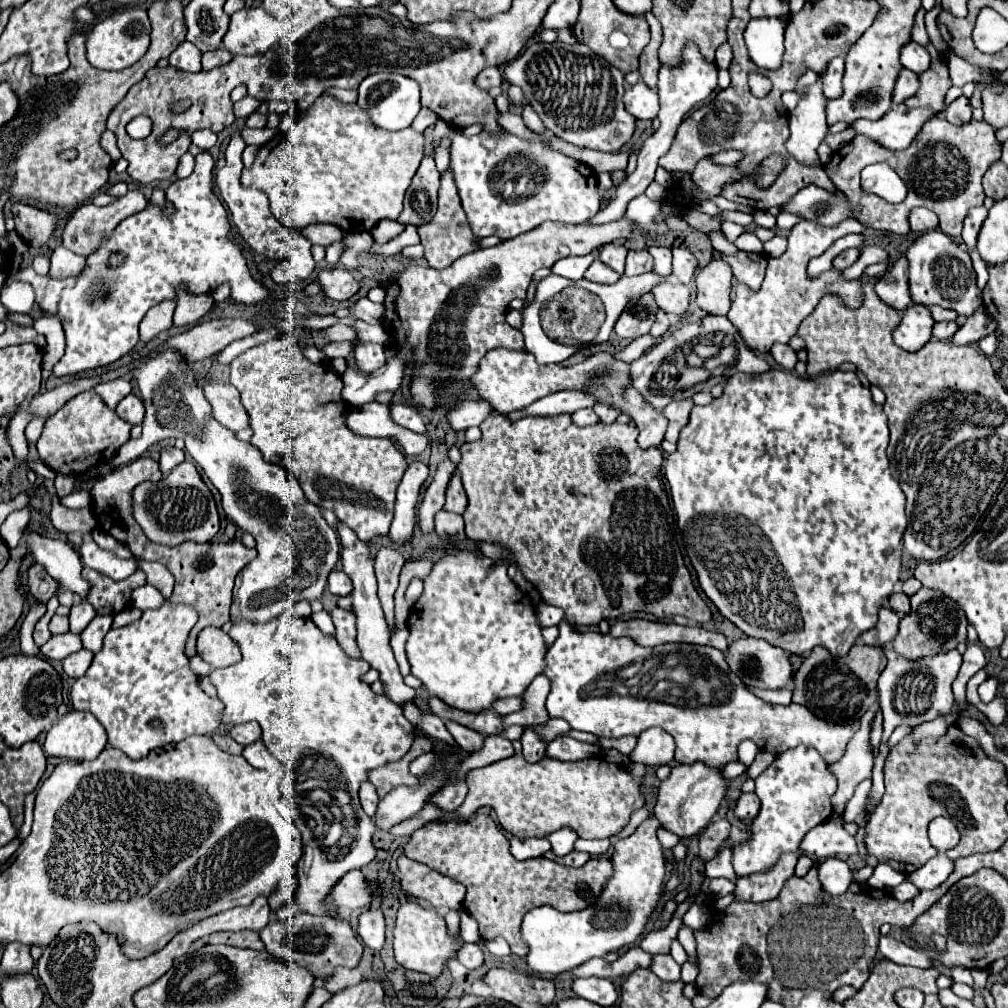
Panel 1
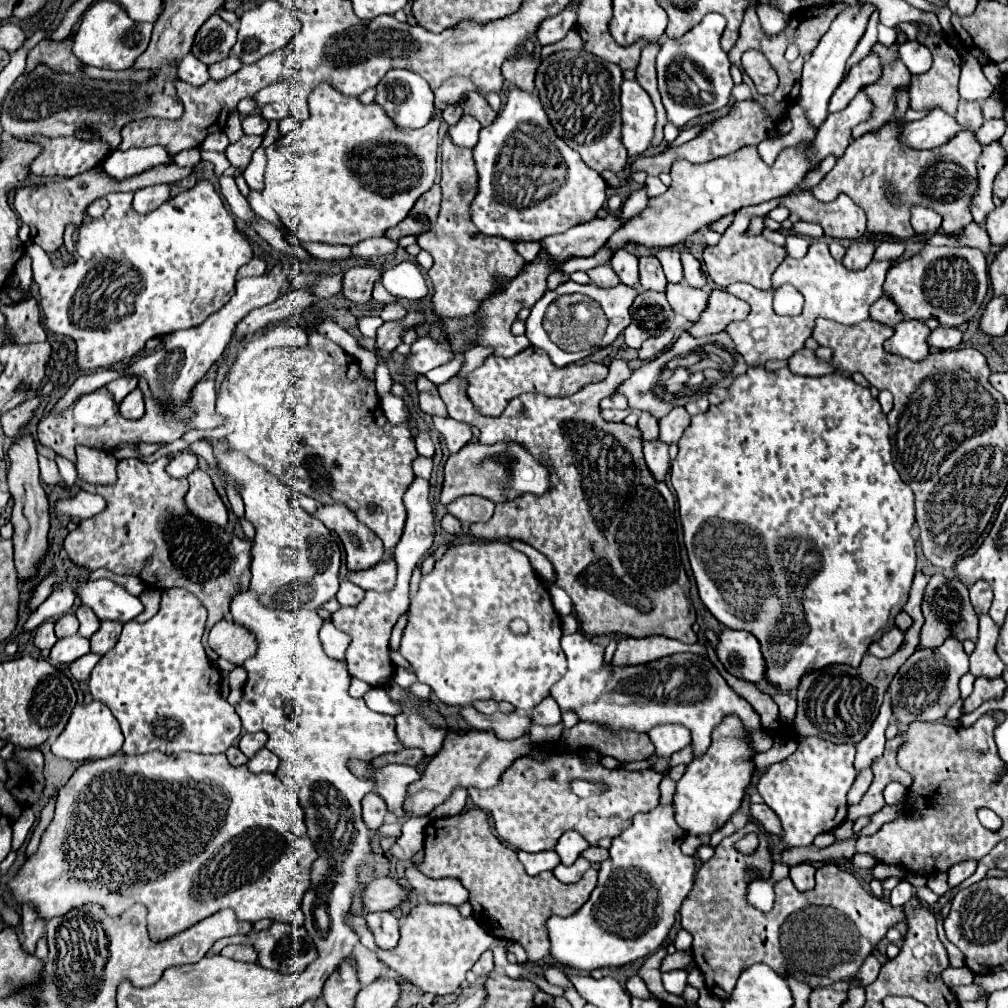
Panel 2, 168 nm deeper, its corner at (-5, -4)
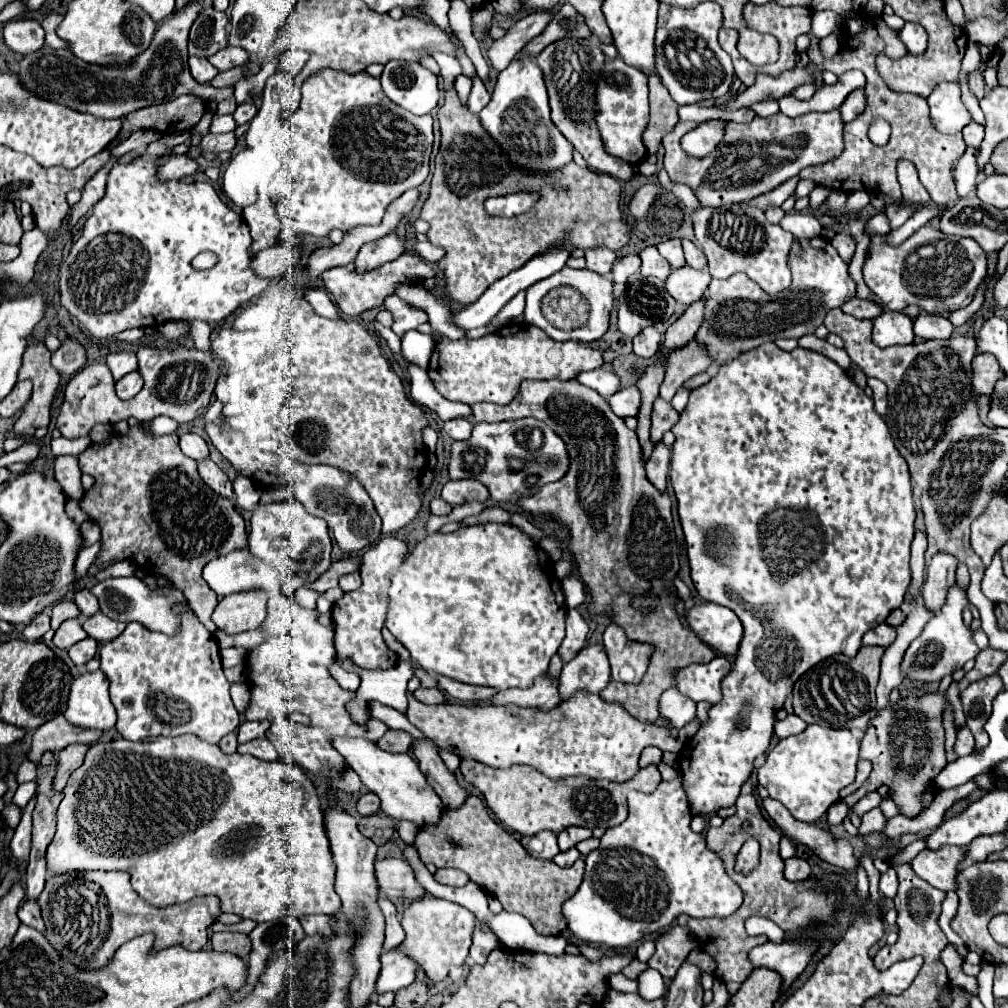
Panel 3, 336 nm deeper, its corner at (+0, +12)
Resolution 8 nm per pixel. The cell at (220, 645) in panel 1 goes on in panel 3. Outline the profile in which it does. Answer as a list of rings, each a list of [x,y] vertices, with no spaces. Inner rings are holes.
[[[247,590],[225,596],[213,612],[213,622],[227,634],[239,634],[259,628],[265,616],[267,616],[267,592]]]

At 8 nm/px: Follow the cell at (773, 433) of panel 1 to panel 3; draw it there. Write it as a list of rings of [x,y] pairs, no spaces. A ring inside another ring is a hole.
[[[767,342],[723,364],[715,378],[711,378],[705,386],[695,388],[691,392],[687,410],[681,414],[679,422],[675,424],[673,434],[677,436],[677,440],[671,448],[669,474],[671,474],[671,484],[679,502],[679,516],[681,516],[681,526],[687,540],[693,584],[703,600],[731,608],[743,624],[743,638],[739,642],[735,662],[731,666],[731,672],[721,682],[723,700],[711,706],[707,722],[691,738],[691,742],[685,744],[689,748],[679,752],[679,764],[681,764],[685,792],[691,808],[699,810],[701,814],[713,814],[719,808],[735,804],[741,792],[741,786],[747,782],[747,778],[753,772],[755,758],[763,754],[771,744],[777,710],[783,708],[787,696],[793,690],[793,684],[801,678],[801,674],[805,674],[817,662],[831,658],[835,654],[855,656],[857,650],[861,648],[863,634],[875,628],[877,624],[885,622],[891,610],[903,604],[907,586],[911,582],[909,548],[913,540],[915,504],[911,494],[911,478],[909,478],[907,462],[895,448],[887,424],[875,412],[873,400],[833,360],[805,348],[795,348],[793,352],[785,352],[777,348],[777,344]]]

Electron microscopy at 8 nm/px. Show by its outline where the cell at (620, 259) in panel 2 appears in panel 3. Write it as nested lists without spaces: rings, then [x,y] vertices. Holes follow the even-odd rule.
[[[627,254],[627,256],[619,258],[613,266],[613,282],[625,284],[629,276],[639,272],[639,266],[641,266],[641,258],[637,254]]]

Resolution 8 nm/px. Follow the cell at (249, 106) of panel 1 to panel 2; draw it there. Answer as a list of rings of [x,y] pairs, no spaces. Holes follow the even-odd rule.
[[[272,84],[272,86],[266,86],[264,90],[260,90],[256,96],[254,96],[254,102],[256,102],[256,108],[264,108],[266,104],[272,104],[272,102],[278,102],[286,96],[288,92],[288,84]]]

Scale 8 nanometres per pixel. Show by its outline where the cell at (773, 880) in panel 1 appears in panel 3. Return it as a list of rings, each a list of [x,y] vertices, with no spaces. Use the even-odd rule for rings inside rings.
[[[839,800],[835,806],[829,808],[827,820],[829,820],[829,824],[841,824],[847,818],[847,814],[849,814],[849,806],[843,800]]]

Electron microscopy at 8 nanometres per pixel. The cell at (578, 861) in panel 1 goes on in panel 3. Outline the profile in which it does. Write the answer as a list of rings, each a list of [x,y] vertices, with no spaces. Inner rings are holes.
[[[571,848],[571,850],[567,850],[567,852],[559,852],[559,854],[553,858],[553,862],[555,862],[557,866],[561,866],[561,868],[569,868],[569,866],[575,864],[575,860],[577,860],[579,856],[581,856],[579,850],[577,850],[577,848]]]

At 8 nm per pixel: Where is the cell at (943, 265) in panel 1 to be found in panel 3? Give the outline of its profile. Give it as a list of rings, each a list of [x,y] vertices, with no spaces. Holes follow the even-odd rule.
[[[931,226],[919,228],[899,246],[887,244],[885,236],[871,236],[869,256],[863,264],[865,284],[887,304],[889,310],[903,310],[905,306],[915,304],[929,314],[949,314],[969,306],[985,276],[985,252],[975,240],[949,236]]]

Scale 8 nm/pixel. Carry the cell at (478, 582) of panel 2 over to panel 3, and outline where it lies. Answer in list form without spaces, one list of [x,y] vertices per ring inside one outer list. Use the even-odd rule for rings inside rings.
[[[477,524],[477,526],[465,526],[463,530],[459,528],[457,532],[451,534],[431,534],[425,540],[421,540],[405,558],[403,566],[395,574],[391,588],[389,588],[389,610],[385,616],[385,626],[387,630],[411,652],[411,658],[429,674],[439,674],[439,676],[449,676],[453,680],[473,684],[473,686],[491,686],[495,690],[507,690],[507,688],[525,688],[525,684],[531,684],[535,676],[541,676],[547,672],[549,662],[553,654],[559,650],[563,638],[565,638],[565,614],[567,614],[567,604],[565,596],[561,590],[561,580],[555,576],[553,560],[549,554],[533,542],[525,532],[521,532],[513,524]]]

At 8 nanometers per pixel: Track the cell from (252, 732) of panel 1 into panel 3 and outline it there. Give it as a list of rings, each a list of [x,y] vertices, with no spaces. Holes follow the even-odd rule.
[[[259,720],[259,722],[243,722],[241,726],[239,726],[239,744],[245,744],[245,742],[249,742],[249,740],[255,740],[255,738],[263,738],[265,736],[265,732],[269,730],[269,726],[271,726],[271,722],[269,720]]]

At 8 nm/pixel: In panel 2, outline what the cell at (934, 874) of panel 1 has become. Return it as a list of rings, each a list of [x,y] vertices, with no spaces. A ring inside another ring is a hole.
[[[966,860],[966,862],[954,864],[954,866],[948,870],[948,886],[950,886],[950,888],[960,886],[960,882],[966,880],[968,876],[972,876],[974,872],[976,872],[976,862],[974,862],[974,860]]]

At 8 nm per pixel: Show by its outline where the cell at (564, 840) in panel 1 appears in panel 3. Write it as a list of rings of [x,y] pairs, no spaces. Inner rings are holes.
[[[567,828],[563,832],[559,832],[559,848],[565,852],[569,848],[573,848],[577,842],[591,838],[593,832],[587,828]]]

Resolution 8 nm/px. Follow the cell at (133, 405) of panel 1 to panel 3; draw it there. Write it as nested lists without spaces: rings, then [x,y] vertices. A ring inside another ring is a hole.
[[[131,372],[117,382],[117,394],[121,396],[121,400],[131,400],[135,394],[139,394],[141,388],[143,388],[143,378],[139,372]]]

